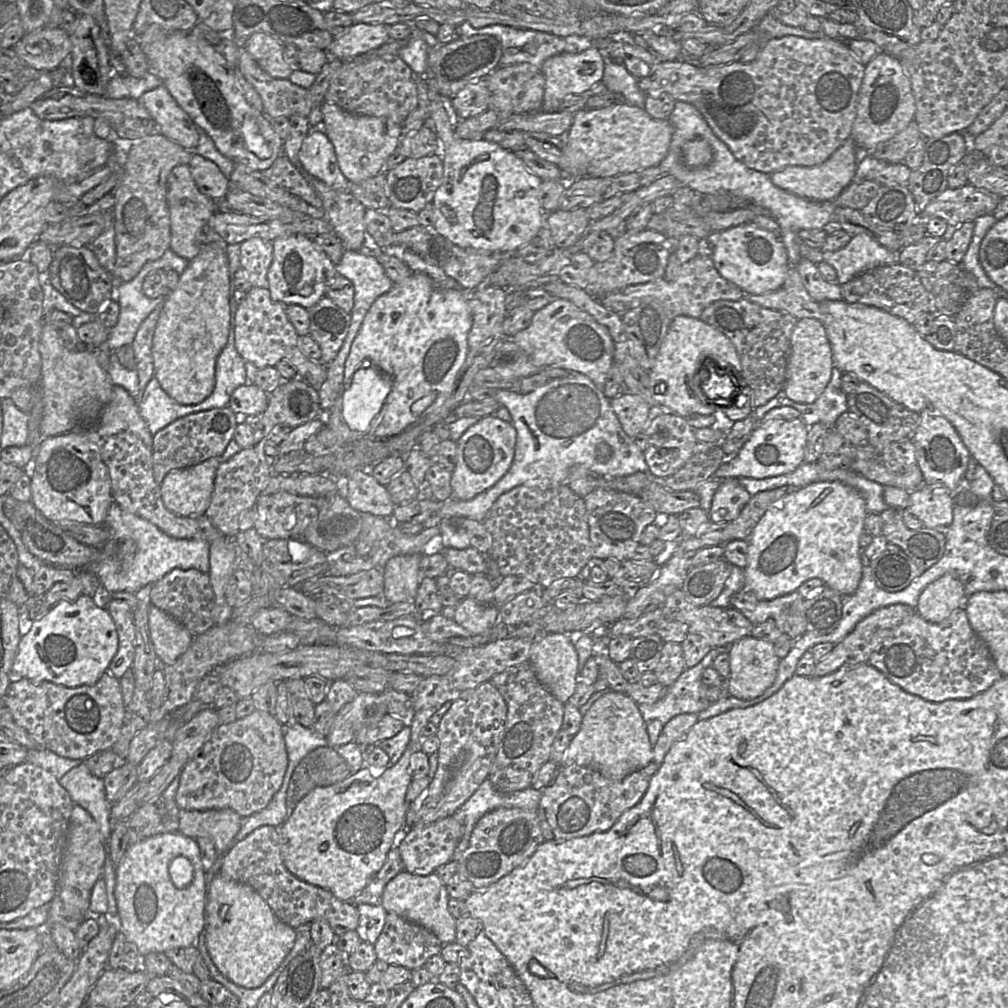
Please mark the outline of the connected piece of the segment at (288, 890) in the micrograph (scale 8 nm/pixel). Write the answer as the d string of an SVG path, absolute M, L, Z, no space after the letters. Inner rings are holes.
M261 826L235 843L222 857L219 874L226 879L251 886L267 902L274 914L293 927L325 919L336 936L356 930L359 925L357 907L342 901L330 891L309 884L293 875L284 865L279 843L279 830L274 826Z

